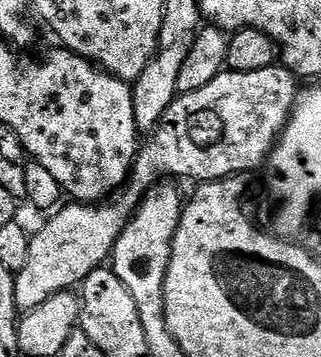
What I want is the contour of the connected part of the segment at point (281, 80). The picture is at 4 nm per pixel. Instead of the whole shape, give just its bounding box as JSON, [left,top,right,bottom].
[16,66,300,310]

